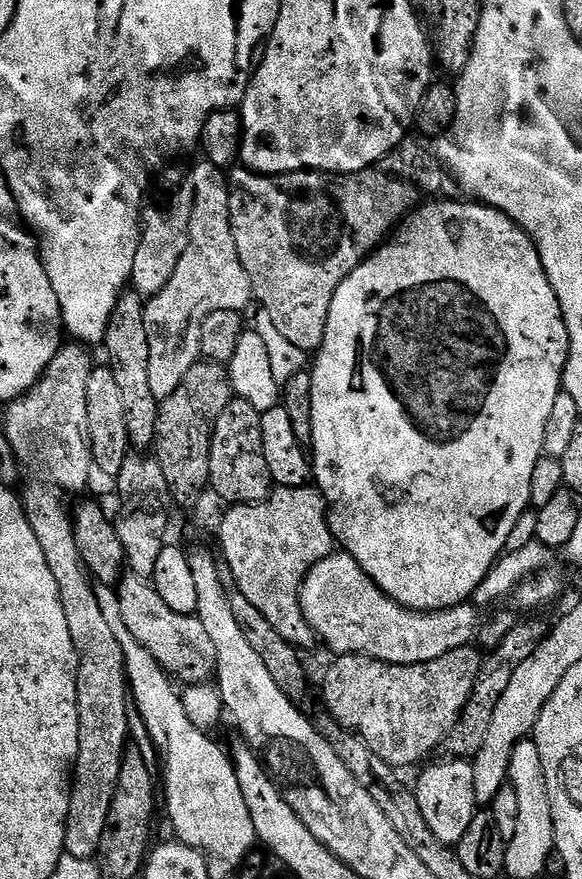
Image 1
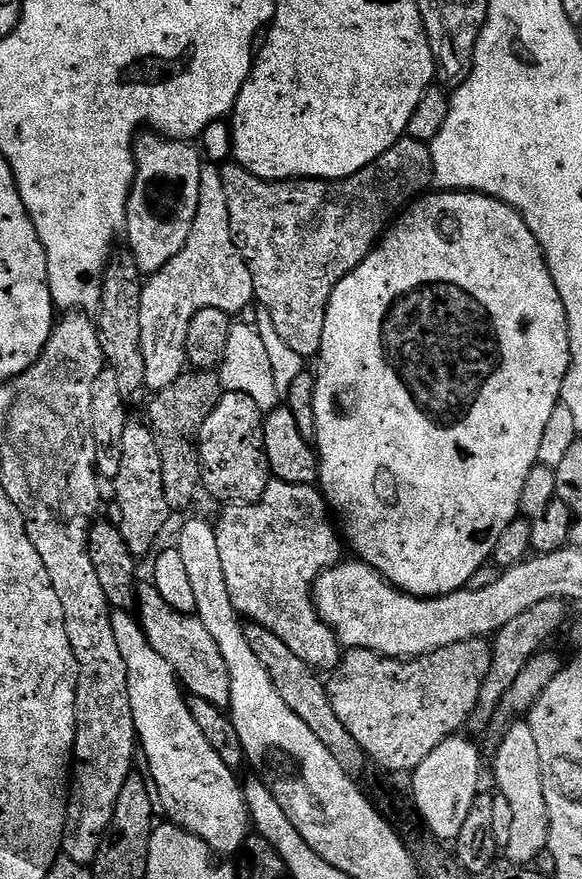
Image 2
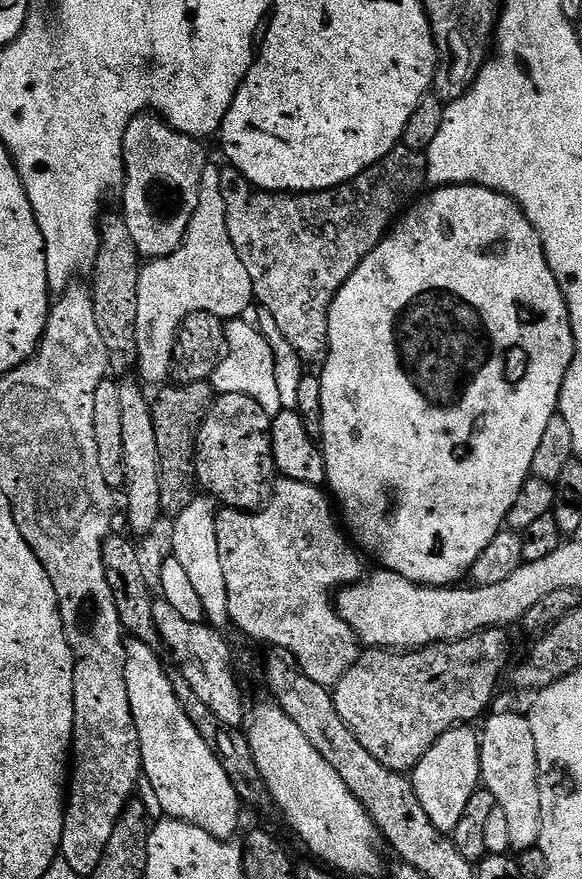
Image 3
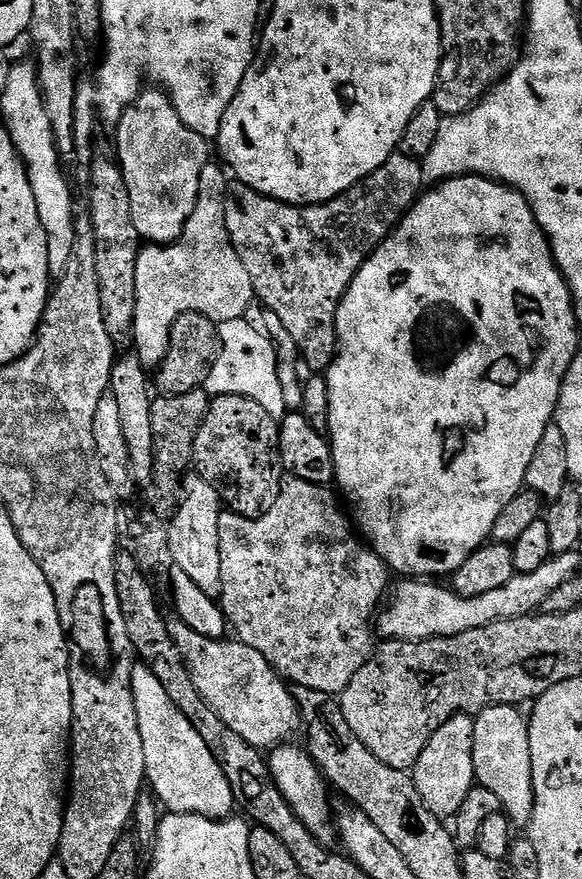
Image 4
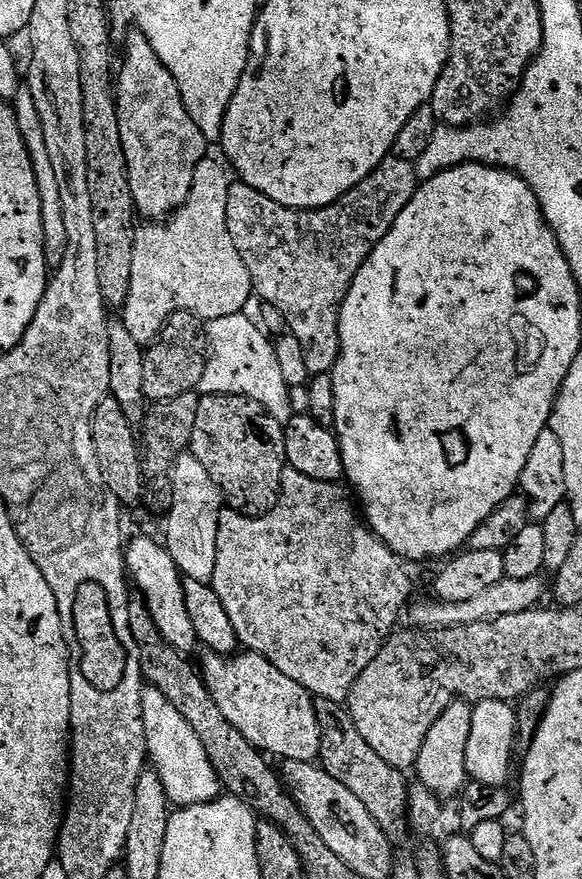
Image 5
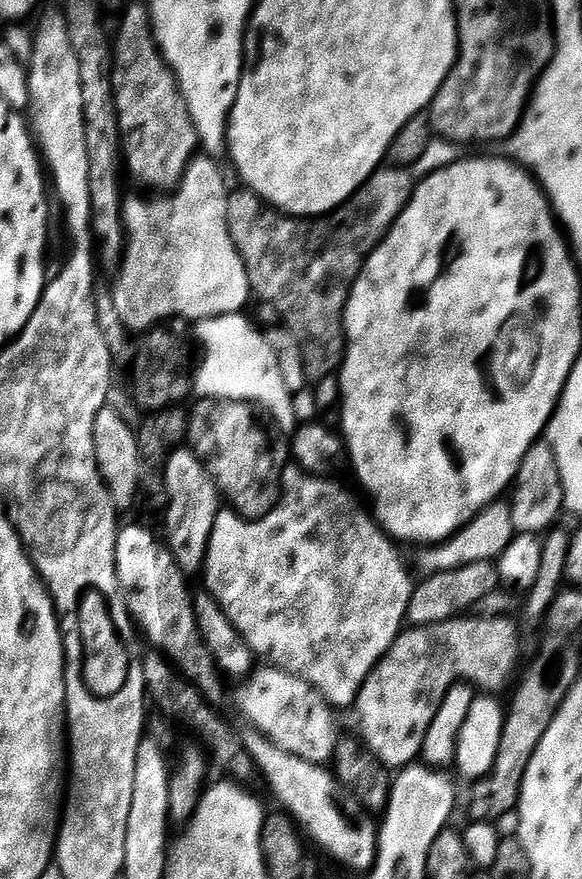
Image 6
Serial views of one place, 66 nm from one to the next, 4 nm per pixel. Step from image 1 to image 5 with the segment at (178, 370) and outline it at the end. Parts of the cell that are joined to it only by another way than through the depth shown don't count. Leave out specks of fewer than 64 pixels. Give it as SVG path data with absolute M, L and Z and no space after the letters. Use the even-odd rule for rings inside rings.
M205 158L197 166L190 198L186 198L184 205L166 222L148 222L137 227L134 266L130 270L130 294L122 309L123 331L134 338L134 342L151 345L176 312L186 312L201 321L214 322L218 318L241 315L248 299L253 299L254 289L246 262L242 262L242 254L238 254L238 246L234 246L234 238L230 238L230 230L226 226L226 198L230 198L230 186L234 180L223 163L220 165L212 159Z

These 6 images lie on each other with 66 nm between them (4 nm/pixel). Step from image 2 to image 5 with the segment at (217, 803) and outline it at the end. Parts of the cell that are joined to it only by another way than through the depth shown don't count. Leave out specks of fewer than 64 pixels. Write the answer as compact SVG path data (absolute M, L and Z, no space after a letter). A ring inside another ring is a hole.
M145 687L142 694L142 722L151 767L158 774L164 793L173 805L189 808L220 799L222 785L206 754L206 746L198 742L198 734L194 734L190 722L186 722L186 718L178 714L178 710L170 703L170 698L162 694L162 690Z

